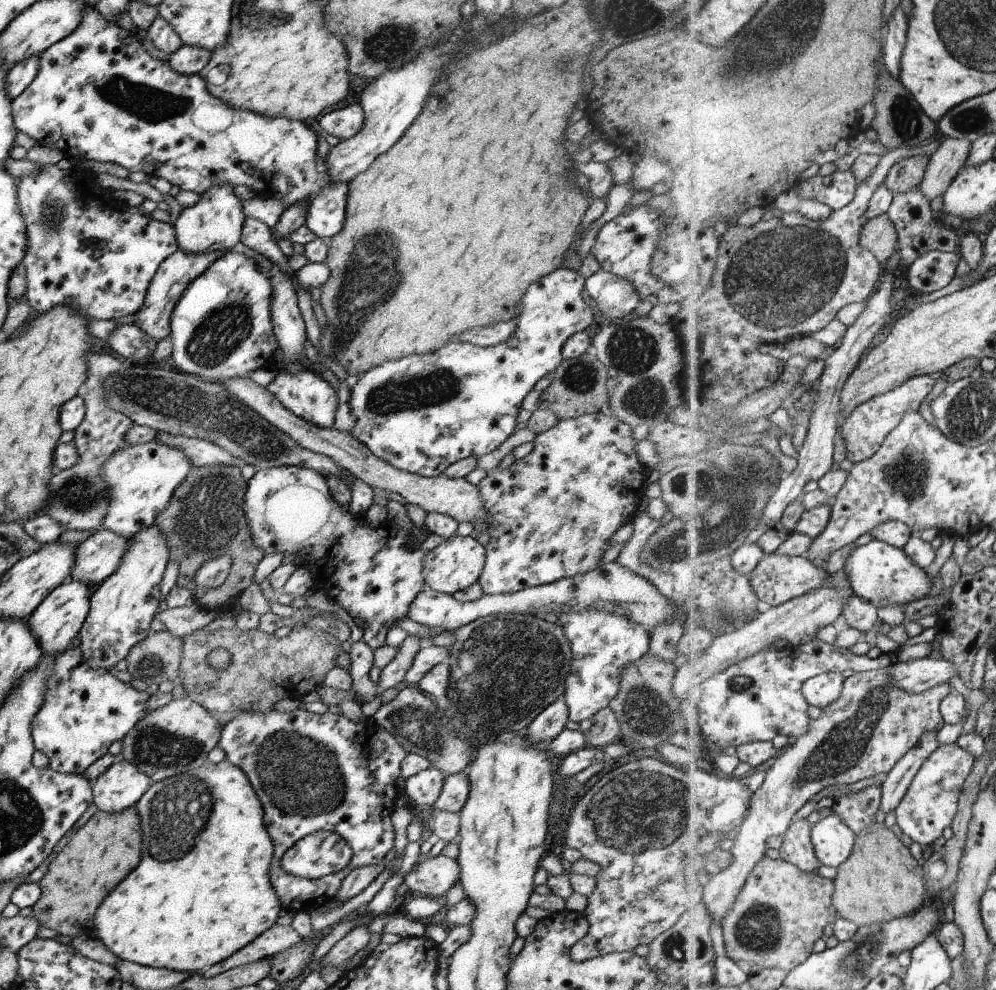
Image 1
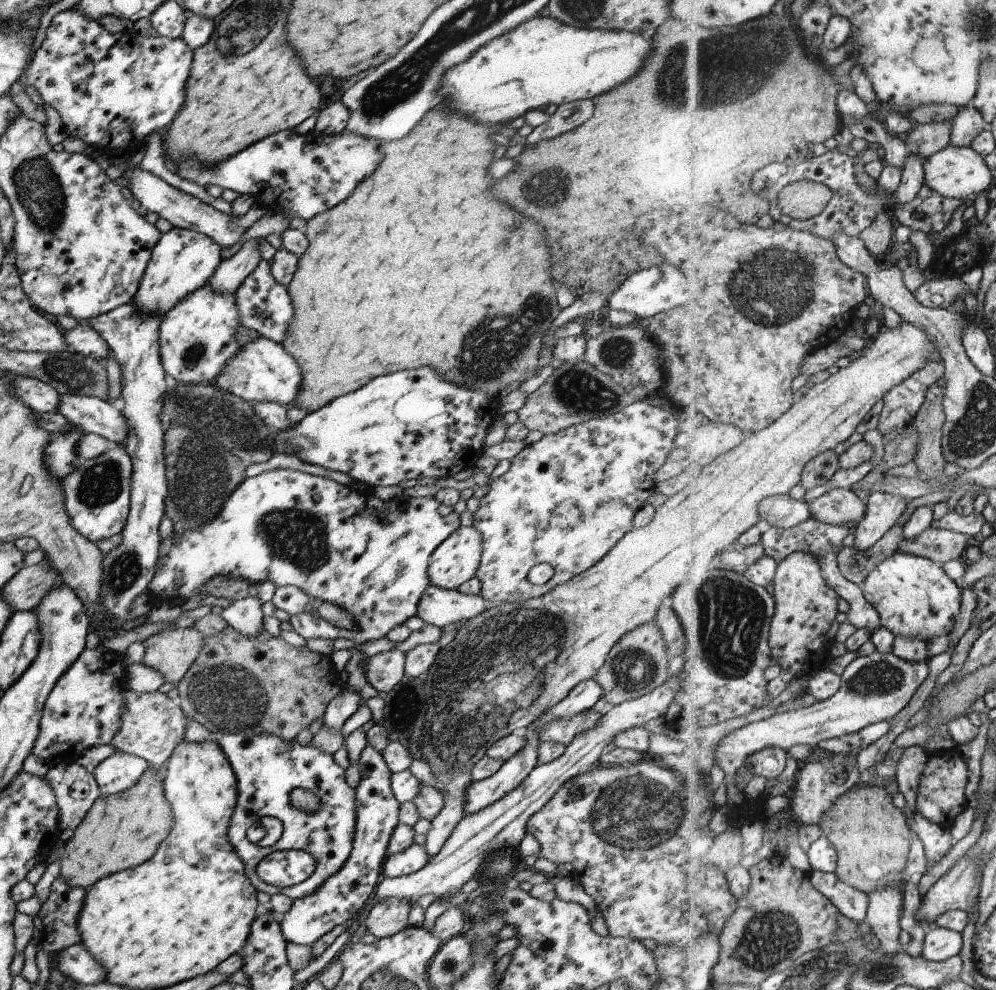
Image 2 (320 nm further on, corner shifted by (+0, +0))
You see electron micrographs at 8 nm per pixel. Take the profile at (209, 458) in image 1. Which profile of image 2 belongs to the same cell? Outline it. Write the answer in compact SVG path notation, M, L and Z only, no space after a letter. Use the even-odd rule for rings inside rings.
M63 394L59 395L57 413L83 433L101 436L109 444L125 444L125 418L107 401L87 395Z

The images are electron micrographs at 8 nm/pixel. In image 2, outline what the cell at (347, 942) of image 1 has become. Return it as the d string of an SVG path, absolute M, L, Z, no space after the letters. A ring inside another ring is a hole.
M389 897L371 906L365 926L375 938L391 936L407 926L410 904L405 899Z

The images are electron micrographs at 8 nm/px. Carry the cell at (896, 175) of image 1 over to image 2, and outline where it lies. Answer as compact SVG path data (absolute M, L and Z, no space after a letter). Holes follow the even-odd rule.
M954 120L920 124L908 135L906 140L908 150L921 154L923 160L927 160L929 156L948 148L951 145L953 124Z

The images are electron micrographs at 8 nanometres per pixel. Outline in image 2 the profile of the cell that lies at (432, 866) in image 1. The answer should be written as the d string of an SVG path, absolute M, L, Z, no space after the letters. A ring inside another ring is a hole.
M413 843L401 852L384 857L381 873L387 878L407 876L423 868L429 858L423 846Z

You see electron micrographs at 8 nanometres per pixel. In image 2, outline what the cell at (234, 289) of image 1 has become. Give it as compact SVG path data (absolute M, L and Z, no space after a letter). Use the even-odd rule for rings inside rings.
M207 284L187 294L161 317L159 324L159 359L165 374L177 383L213 383L225 362L235 356L239 346L234 335L239 326L235 292L215 292Z

